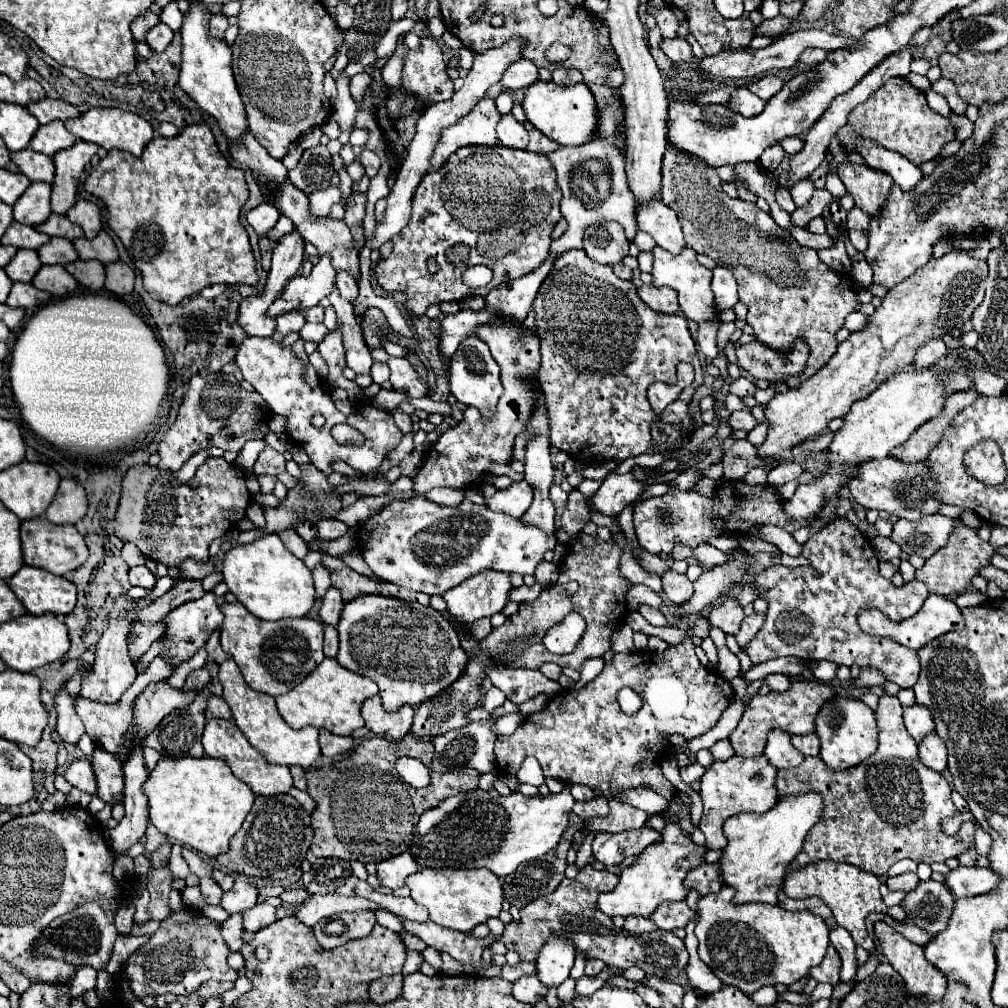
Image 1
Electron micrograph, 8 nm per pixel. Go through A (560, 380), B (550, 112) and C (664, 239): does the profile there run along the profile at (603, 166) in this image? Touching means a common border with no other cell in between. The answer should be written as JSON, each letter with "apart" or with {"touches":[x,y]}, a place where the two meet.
{"A":{"touches":[567,252]},"B":{"touches":[578,145]},"C":{"touches":[636,219]}}

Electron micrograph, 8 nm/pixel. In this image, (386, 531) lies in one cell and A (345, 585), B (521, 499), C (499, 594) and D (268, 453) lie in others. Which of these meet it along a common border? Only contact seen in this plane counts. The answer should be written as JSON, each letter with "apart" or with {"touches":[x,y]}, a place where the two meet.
{"A":{"touches":[397,584]},"B":{"touches":[501,512]},"C":{"touches":[475,576]},"D":"apart"}

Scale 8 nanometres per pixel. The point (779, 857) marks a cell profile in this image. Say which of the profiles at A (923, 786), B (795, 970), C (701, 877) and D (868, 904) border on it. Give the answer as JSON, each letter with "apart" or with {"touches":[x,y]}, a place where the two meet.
{"A":{"touches":[811,828]},"B":{"touches":[747,902]},"C":{"touches":[720,873]},"D":{"touches":[783,880]}}

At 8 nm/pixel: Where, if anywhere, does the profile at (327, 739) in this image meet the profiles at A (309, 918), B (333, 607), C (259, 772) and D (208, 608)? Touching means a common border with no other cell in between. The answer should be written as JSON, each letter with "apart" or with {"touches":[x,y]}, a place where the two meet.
{"A":"apart","B":"apart","C":"apart","D":"apart"}

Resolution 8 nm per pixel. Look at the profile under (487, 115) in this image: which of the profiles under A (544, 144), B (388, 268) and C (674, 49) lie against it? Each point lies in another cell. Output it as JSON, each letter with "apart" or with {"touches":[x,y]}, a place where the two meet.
{"A":"apart","B":{"touches":[462,147]},"C":"apart"}

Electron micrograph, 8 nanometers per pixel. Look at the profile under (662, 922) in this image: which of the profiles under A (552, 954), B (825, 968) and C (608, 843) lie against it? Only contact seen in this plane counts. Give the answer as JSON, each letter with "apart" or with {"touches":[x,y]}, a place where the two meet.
{"A":"apart","B":"apart","C":"apart"}

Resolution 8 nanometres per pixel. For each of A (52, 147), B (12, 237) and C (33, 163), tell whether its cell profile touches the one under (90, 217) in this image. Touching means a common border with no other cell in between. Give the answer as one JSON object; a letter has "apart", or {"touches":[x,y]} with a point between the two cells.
{"A":"apart","B":"apart","C":"apart"}

